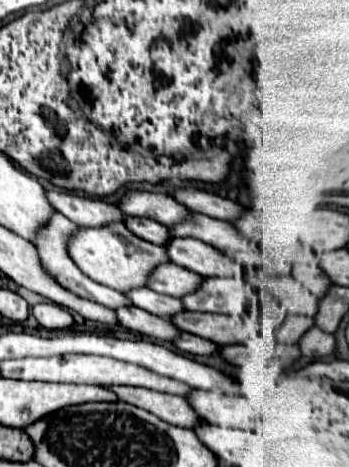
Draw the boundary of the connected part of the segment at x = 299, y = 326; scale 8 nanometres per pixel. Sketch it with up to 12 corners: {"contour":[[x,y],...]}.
{"contour":[[289,316],[279,328],[279,342],[297,344],[315,326],[313,318]]}

